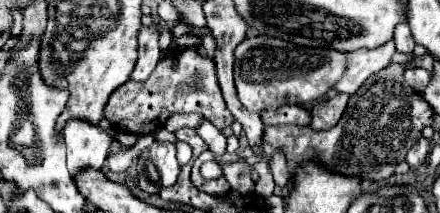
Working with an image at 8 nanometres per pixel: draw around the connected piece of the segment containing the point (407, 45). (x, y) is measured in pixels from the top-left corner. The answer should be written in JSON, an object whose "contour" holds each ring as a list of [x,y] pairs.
{"contour":[[[402,23],[402,25],[396,27],[394,43],[396,43],[396,51],[398,51],[398,53],[412,53],[412,49],[414,49],[414,39],[412,39],[412,33],[410,33],[408,23]]]}

